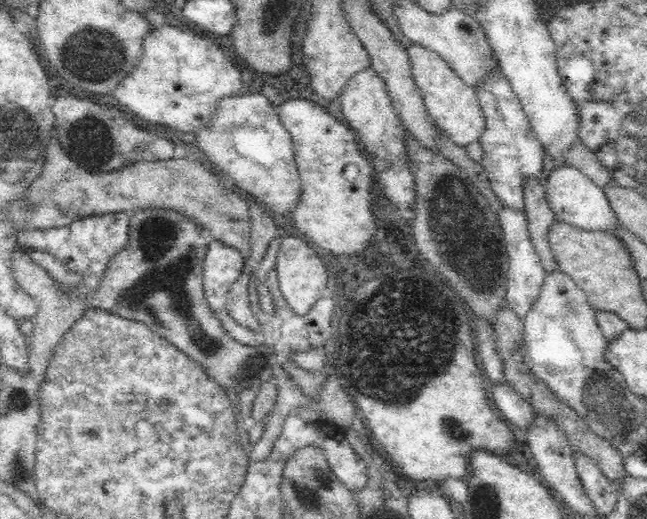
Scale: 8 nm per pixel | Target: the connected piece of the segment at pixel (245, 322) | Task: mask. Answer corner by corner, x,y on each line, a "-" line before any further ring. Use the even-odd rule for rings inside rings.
240,280
234,282
234,288
230,288
230,294
228,294
228,304
226,304
226,312
228,316
242,328
246,330
252,330
256,334
262,334
262,324
254,318
254,312
250,308
250,300
246,296
246,282
240,284

